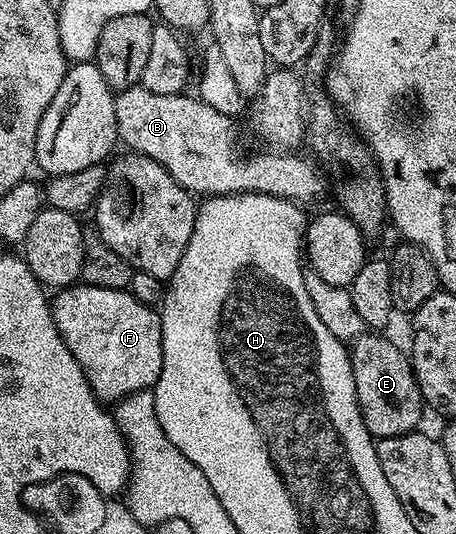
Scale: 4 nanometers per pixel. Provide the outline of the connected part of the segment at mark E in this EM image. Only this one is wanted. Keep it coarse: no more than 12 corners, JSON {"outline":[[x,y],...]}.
{"outline":[[384,334],[351,341],[354,390],[374,438],[421,427],[412,361]]}

